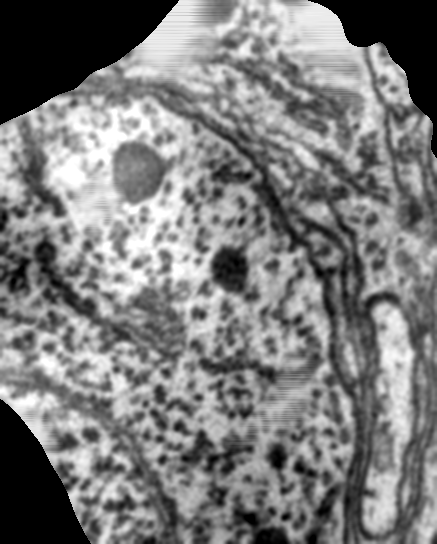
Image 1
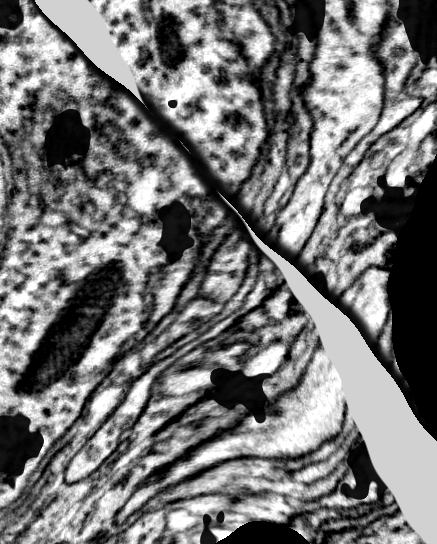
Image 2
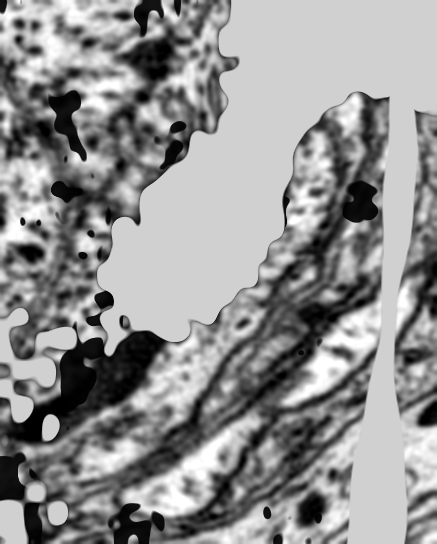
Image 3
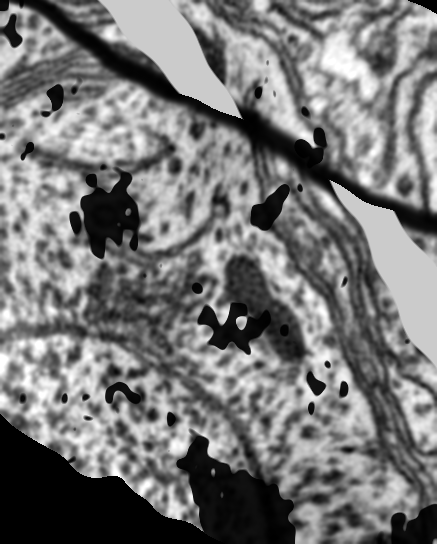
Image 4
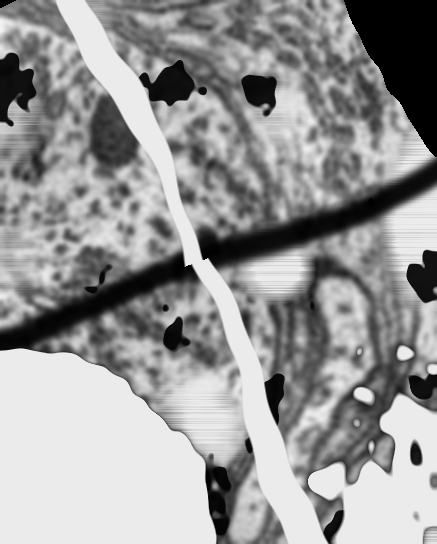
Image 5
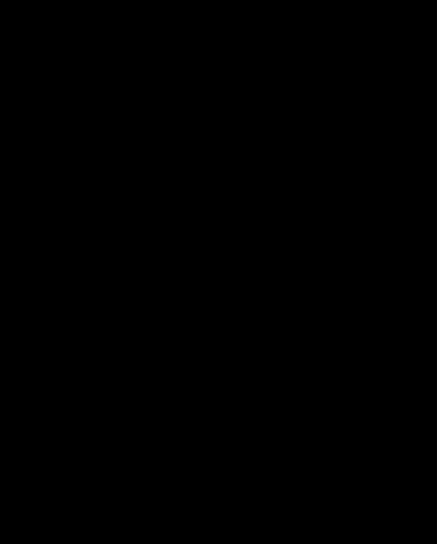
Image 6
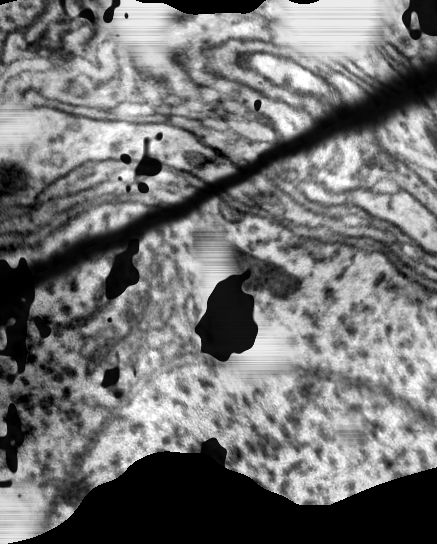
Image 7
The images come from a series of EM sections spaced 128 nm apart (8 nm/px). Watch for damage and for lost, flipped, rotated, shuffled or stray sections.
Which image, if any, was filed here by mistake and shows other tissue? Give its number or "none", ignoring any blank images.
none

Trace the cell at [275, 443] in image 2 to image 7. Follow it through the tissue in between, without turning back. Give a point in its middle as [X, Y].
[280, 71]

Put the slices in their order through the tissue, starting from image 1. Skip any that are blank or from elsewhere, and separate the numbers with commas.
1, 5, 3, 2, 7, 4

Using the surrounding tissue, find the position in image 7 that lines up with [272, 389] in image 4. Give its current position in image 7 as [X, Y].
[280, 314]

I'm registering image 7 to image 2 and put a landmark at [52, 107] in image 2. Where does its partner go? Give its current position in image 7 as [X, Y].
[84, 353]

